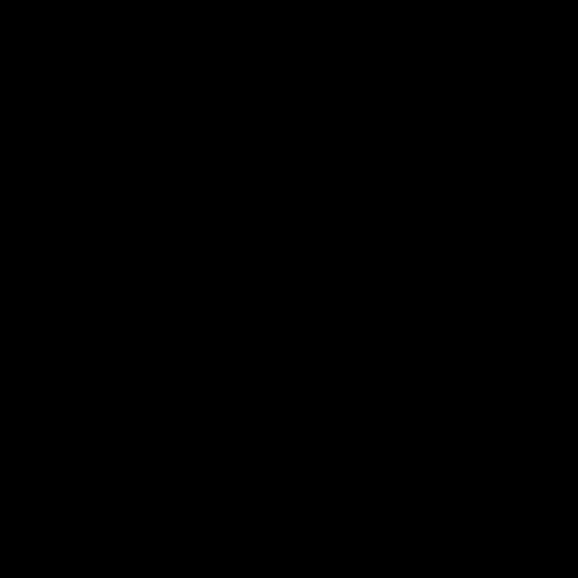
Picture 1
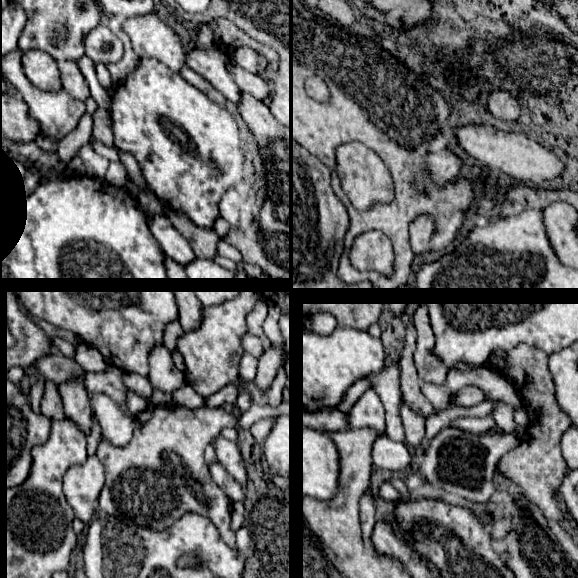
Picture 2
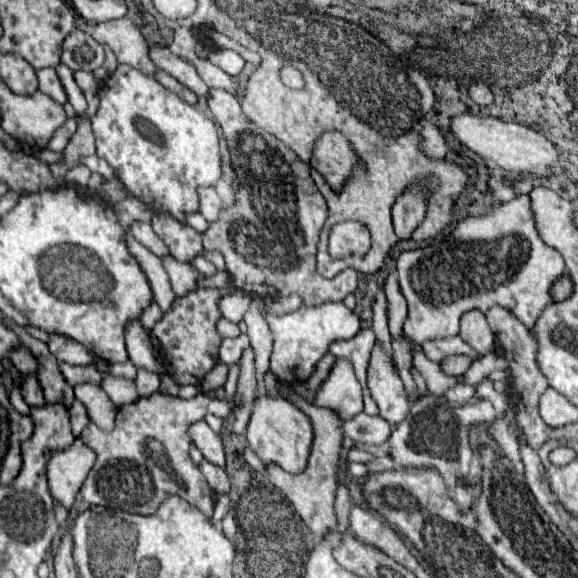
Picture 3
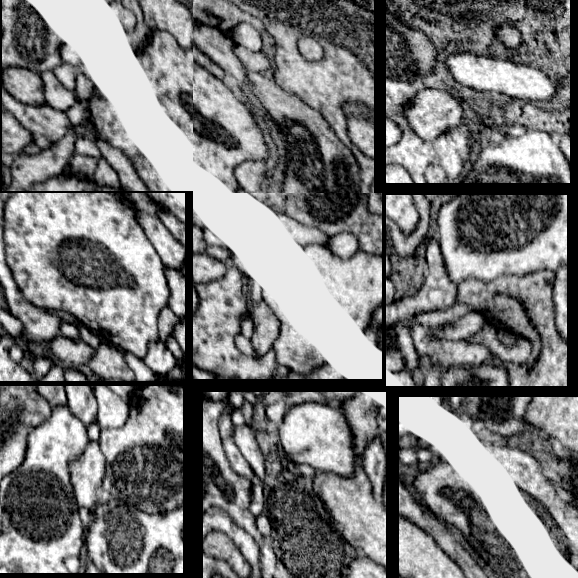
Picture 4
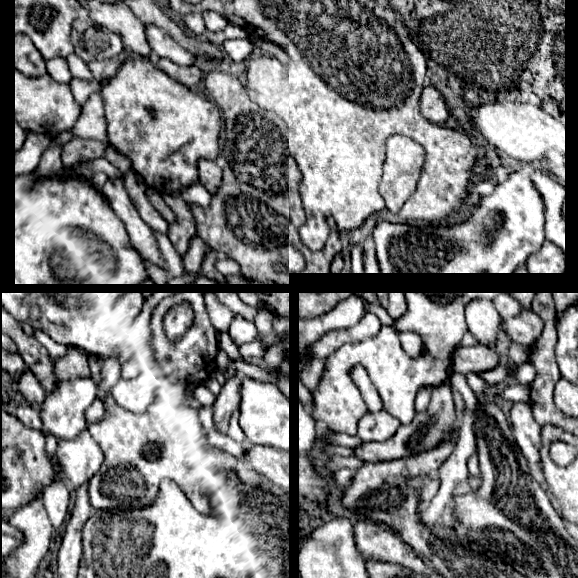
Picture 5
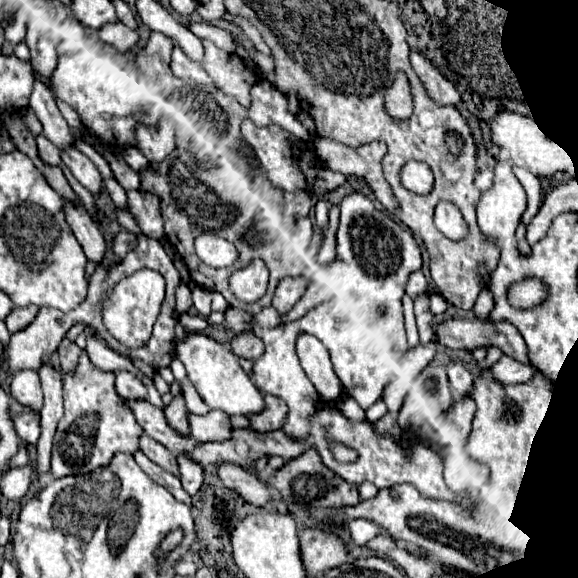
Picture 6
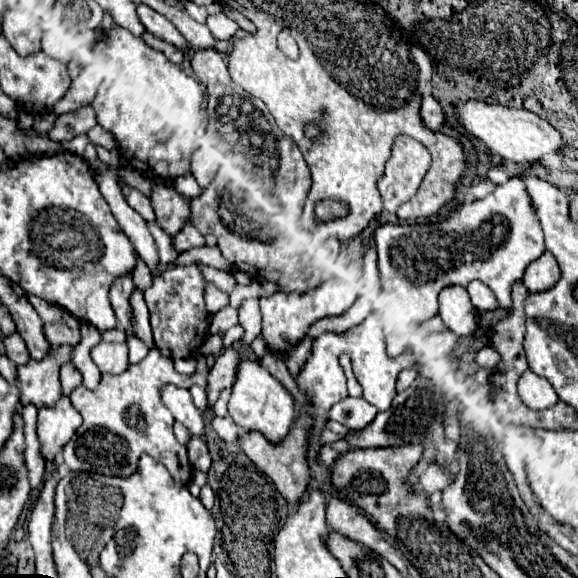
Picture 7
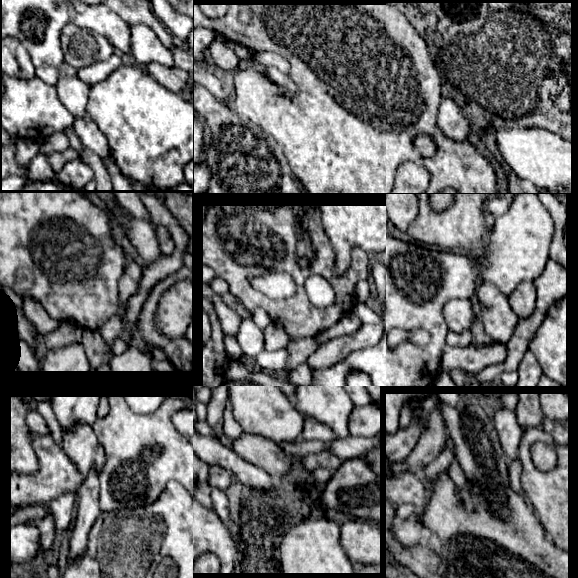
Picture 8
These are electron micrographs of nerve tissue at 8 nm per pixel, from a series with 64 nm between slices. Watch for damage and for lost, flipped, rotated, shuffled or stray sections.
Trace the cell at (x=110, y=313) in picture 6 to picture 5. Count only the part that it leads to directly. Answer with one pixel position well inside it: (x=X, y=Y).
(x=181, y=317)

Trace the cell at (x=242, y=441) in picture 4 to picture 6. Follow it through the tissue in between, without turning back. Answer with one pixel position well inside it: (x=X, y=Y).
(x=128, y=385)

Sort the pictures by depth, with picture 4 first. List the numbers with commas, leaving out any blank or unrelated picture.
4, 2, 3, 7, 5, 8, 6

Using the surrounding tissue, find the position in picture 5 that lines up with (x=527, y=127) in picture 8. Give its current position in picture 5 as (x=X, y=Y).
(x=517, y=103)

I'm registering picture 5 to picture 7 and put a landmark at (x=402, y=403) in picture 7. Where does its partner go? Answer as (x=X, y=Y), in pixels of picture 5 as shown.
(x=424, y=416)

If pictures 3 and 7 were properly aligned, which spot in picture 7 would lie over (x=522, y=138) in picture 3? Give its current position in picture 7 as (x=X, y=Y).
(x=511, y=122)

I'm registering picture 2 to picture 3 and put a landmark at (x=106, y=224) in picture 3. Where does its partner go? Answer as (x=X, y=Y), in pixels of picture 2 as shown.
(x=123, y=217)

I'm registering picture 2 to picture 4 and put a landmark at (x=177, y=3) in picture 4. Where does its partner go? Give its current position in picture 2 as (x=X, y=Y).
(x=170, y=30)

